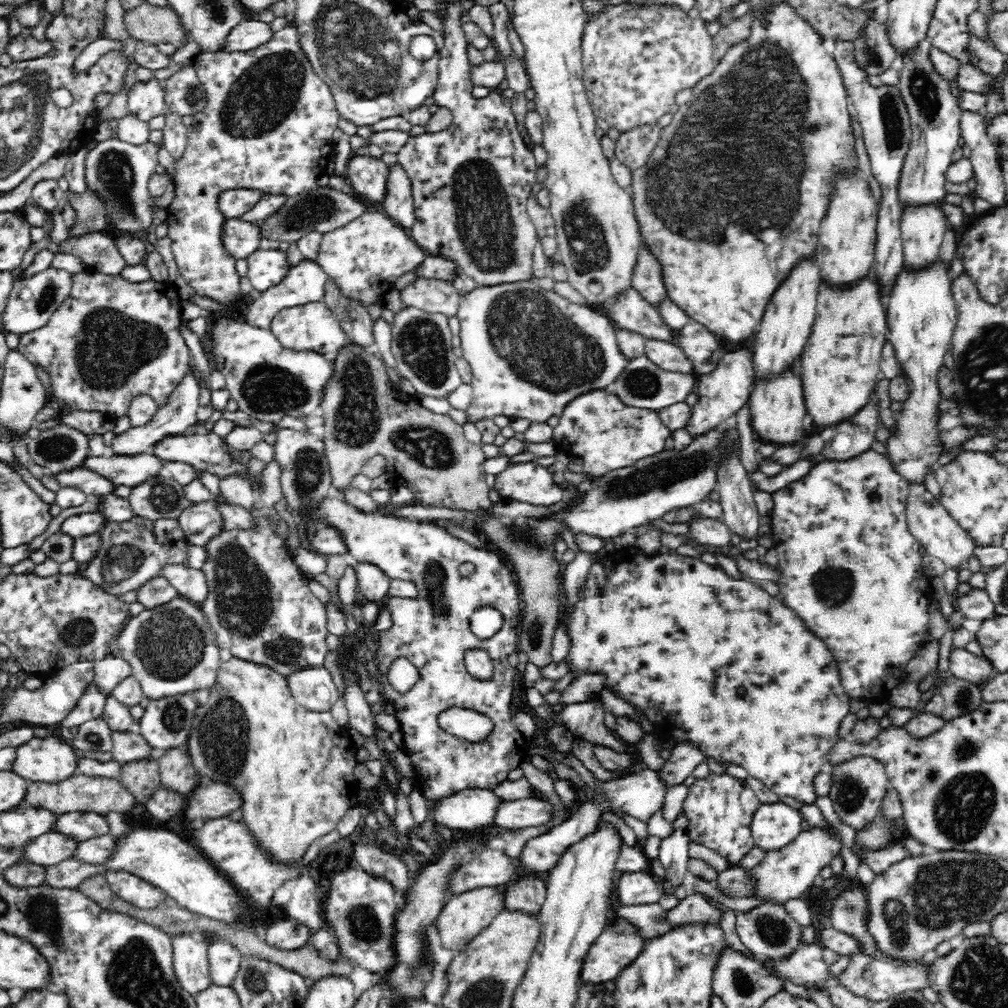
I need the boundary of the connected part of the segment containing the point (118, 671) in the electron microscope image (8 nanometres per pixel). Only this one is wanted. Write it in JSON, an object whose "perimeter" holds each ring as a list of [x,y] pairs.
{"perimeter":[[[108,654],[104,660],[93,665],[93,685],[102,694],[110,695],[113,688],[130,674],[131,670],[125,660]]]}

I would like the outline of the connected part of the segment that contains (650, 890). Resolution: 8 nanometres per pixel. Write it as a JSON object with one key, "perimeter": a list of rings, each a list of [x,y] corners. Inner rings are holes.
{"perimeter":[[[650,871],[623,873],[617,888],[620,904],[654,904],[661,895],[656,877]]]}

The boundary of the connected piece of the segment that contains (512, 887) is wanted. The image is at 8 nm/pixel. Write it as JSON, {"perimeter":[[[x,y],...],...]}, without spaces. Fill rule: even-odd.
{"perimeter":[[[536,874],[520,876],[515,882],[503,887],[505,906],[508,909],[522,909],[538,914],[544,902],[547,888],[546,879]]]}

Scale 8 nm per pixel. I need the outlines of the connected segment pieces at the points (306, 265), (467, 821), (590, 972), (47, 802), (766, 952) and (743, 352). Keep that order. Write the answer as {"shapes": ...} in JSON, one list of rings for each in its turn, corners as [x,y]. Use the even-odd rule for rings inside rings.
{"shapes":[[[[302,260],[295,266],[290,266],[288,274],[282,278],[281,282],[267,288],[265,291],[254,293],[252,300],[247,304],[245,321],[252,326],[258,328],[269,328],[276,313],[284,308],[292,308],[293,306],[302,306],[308,302],[320,302],[325,295],[325,283],[328,276],[317,262]]],[[[478,787],[467,788],[461,790],[458,794],[454,794],[454,796],[444,798],[438,805],[432,805],[434,820],[444,824],[444,826],[458,828],[458,830],[460,828],[464,828],[464,830],[482,830],[482,828],[494,825],[496,812],[500,810],[500,806],[504,801],[492,790]]],[[[617,918],[613,923],[610,923],[610,929],[604,930],[596,938],[596,942],[590,946],[580,970],[580,984],[600,985],[607,981],[614,981],[618,978],[618,974],[626,969],[626,966],[630,966],[636,960],[636,956],[642,950],[645,942],[646,940],[640,935],[640,932],[633,928],[632,923]]],[[[72,775],[60,782],[30,781],[26,801],[32,807],[42,807],[59,815],[65,812],[96,812],[106,815],[108,812],[125,813],[137,804],[132,791],[119,779],[106,776]]],[[[766,902],[746,912],[737,913],[735,927],[741,942],[756,958],[786,959],[802,946],[804,926],[788,913],[783,903]]],[[[743,348],[727,352],[718,362],[718,368],[710,374],[699,376],[696,385],[698,387],[697,401],[691,406],[690,416],[684,425],[684,430],[692,436],[692,439],[715,430],[716,426],[732,418],[748,404],[751,390],[755,385],[751,350]]]]}

